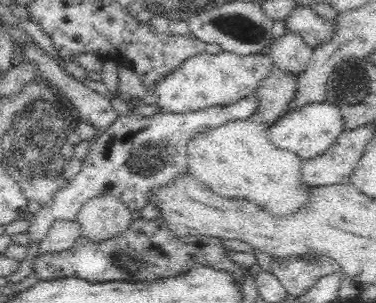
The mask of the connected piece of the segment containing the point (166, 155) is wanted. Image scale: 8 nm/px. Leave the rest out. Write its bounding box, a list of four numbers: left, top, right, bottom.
[27,94,257,243]

